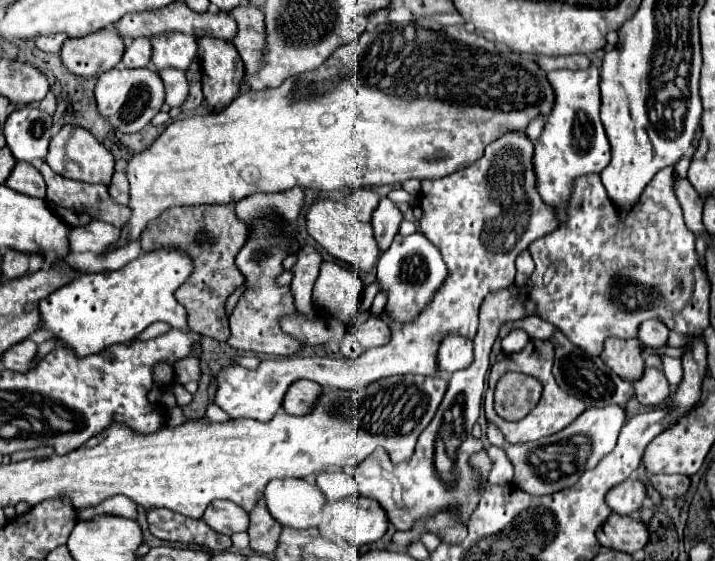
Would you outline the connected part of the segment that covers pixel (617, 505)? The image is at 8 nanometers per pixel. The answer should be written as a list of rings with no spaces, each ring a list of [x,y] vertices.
[[[626,479],[624,483],[612,487],[606,495],[606,503],[618,515],[634,515],[640,511],[646,499],[646,485],[640,479]]]

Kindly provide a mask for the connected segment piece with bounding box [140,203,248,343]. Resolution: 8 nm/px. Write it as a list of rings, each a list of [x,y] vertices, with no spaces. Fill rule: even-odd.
[[[188,205],[170,207],[156,221],[152,221],[140,237],[144,251],[156,249],[182,249],[194,261],[194,271],[174,293],[178,303],[188,311],[188,323],[194,333],[208,335],[218,343],[230,337],[228,317],[224,313],[226,299],[244,283],[244,275],[236,269],[234,259],[244,245],[248,227],[234,213],[234,205]]]

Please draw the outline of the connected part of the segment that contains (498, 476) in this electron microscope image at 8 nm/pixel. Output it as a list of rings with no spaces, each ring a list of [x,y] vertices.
[[[492,445],[488,447],[488,455],[494,461],[494,467],[490,471],[488,481],[490,483],[500,483],[500,485],[508,485],[514,479],[514,467],[512,463],[508,463],[508,457],[504,457],[502,449],[492,449]]]

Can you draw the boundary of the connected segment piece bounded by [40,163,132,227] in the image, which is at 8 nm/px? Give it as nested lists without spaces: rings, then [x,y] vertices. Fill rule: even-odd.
[[[42,163],[40,173],[46,181],[46,199],[44,199],[46,205],[70,227],[82,227],[82,225],[88,225],[96,219],[106,221],[110,225],[124,225],[132,215],[130,207],[120,205],[110,197],[108,185],[92,185],[92,183],[84,183],[84,181],[64,179],[62,175],[54,173],[46,163]]]

